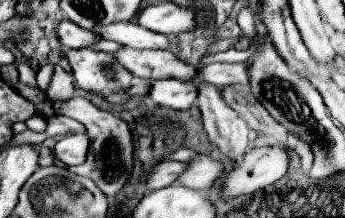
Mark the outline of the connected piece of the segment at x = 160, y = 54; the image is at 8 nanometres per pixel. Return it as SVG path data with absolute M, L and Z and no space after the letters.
M122 48L114 52L114 58L122 62L134 76L146 80L194 80L198 70L182 62L170 50L136 50Z

